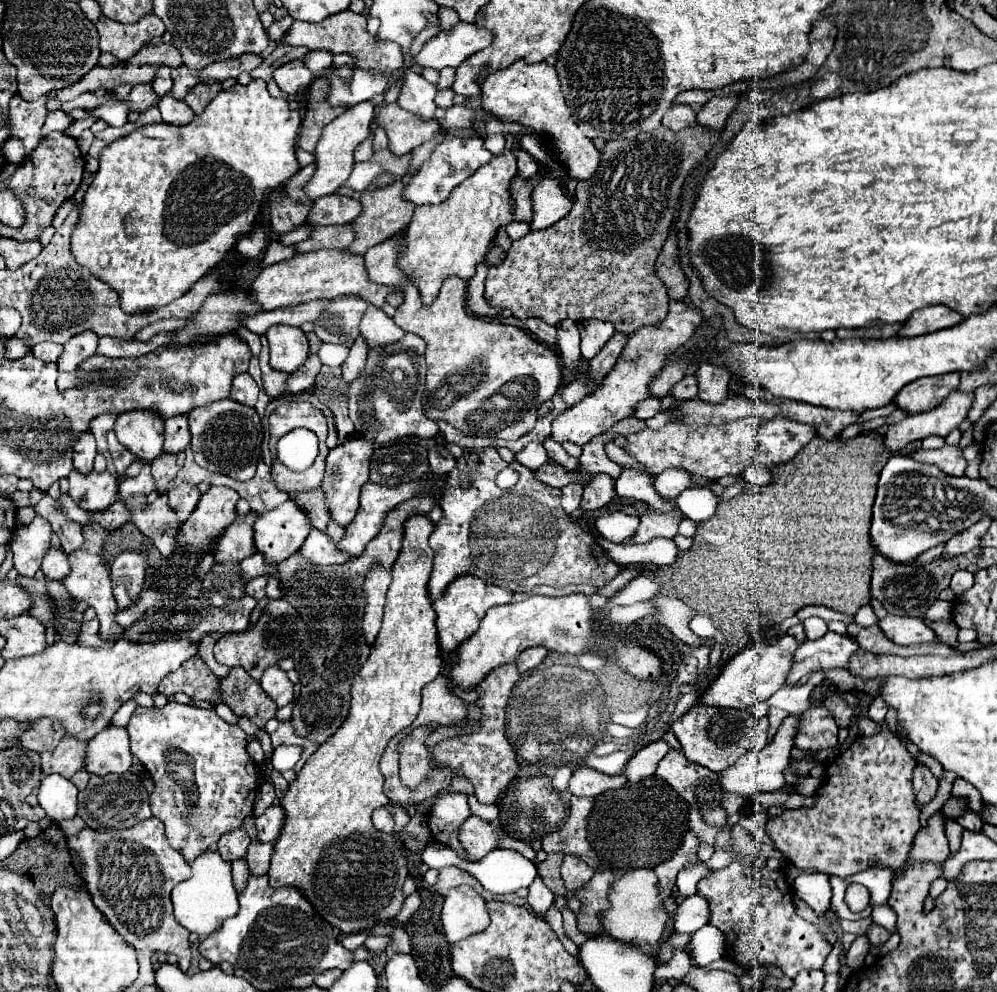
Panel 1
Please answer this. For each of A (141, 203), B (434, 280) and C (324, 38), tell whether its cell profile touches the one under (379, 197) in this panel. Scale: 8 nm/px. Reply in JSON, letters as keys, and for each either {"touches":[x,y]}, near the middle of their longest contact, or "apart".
{"A":"apart","B":{"touches":[410,219]},"C":"apart"}

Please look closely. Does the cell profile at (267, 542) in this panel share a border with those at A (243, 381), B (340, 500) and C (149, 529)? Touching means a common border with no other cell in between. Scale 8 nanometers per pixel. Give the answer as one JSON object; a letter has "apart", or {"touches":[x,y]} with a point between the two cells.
{"A":"apart","B":"apart","C":"apart"}

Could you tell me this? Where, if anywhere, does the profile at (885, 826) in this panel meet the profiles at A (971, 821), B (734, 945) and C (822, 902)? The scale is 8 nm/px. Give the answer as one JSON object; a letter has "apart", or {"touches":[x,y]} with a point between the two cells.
{"A":"apart","B":{"touches":[783,853]},"C":{"touches":[818,871]}}

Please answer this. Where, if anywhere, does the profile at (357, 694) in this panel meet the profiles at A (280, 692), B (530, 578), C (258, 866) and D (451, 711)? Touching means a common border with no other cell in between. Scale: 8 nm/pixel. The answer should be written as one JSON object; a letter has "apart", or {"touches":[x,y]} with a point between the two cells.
{"A":"apart","B":{"touches":[432,563]},"C":{"touches":[270,857]},"D":{"touches":[421,699]}}

